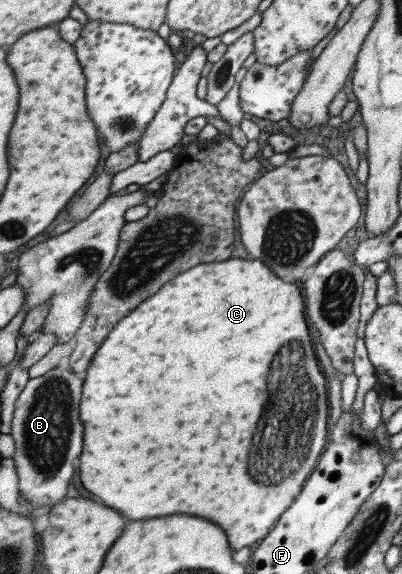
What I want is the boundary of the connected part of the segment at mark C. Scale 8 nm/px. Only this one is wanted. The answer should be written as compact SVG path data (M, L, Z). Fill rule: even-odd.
M237 258L223 261L223 263L205 263L173 277L155 295L151 295L135 311L131 311L131 315L127 315L123 321L115 325L115 329L105 337L103 345L99 347L99 351L95 353L89 365L89 373L83 381L83 397L81 397L81 409L79 409L79 417L85 427L83 453L79 457L81 461L79 475L81 475L83 487L89 493L97 495L105 505L117 509L127 519L151 519L151 517L165 517L165 515L175 515L175 513L203 515L207 519L217 521L223 527L232 551L239 551L243 547L253 548L273 529L283 512L296 500L328 443L327 421L330 413L327 408L329 405L328 379L318 358L315 359L314 345L311 347L312 340L309 337L311 337L309 327L305 323L305 303L303 303L299 289L293 283L283 283L261 261L255 261L255 259L245 261L243 258Z

